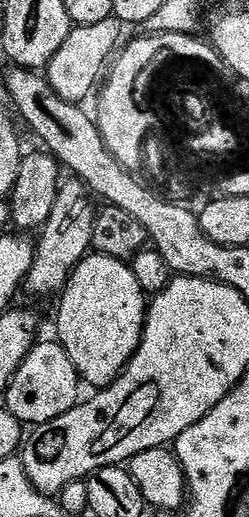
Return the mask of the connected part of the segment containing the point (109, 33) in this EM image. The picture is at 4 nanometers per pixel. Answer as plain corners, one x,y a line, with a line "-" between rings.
116,18
95,22
95,26
78,24
69,31
67,42
59,46
55,58
51,58
51,62
47,65
49,85
53,87
55,94
59,94
59,98
72,104
81,104
89,95
89,99
94,95
111,57
122,43
121,31
123,31
123,25

